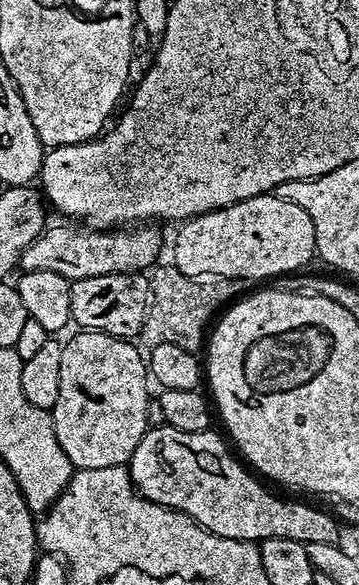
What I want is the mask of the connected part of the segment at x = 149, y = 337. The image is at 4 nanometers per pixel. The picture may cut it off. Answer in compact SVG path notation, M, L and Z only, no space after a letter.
M173 264L162 265L155 265L148 274L150 309L146 312L144 328L140 335L141 341L146 341L147 347L156 344L176 344L185 350L201 351L201 346L203 349L208 338L208 327L215 321L219 311L229 307L247 293L247 279L211 274L184 276L184 272L177 270Z

